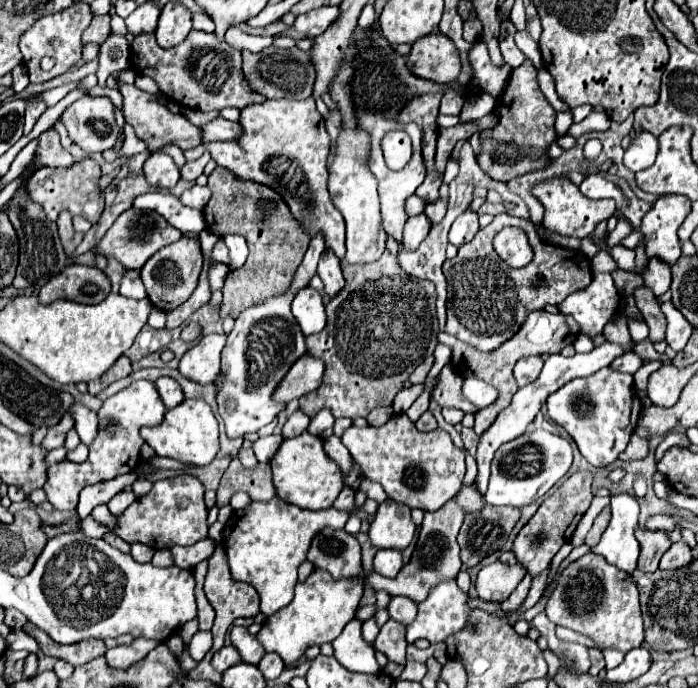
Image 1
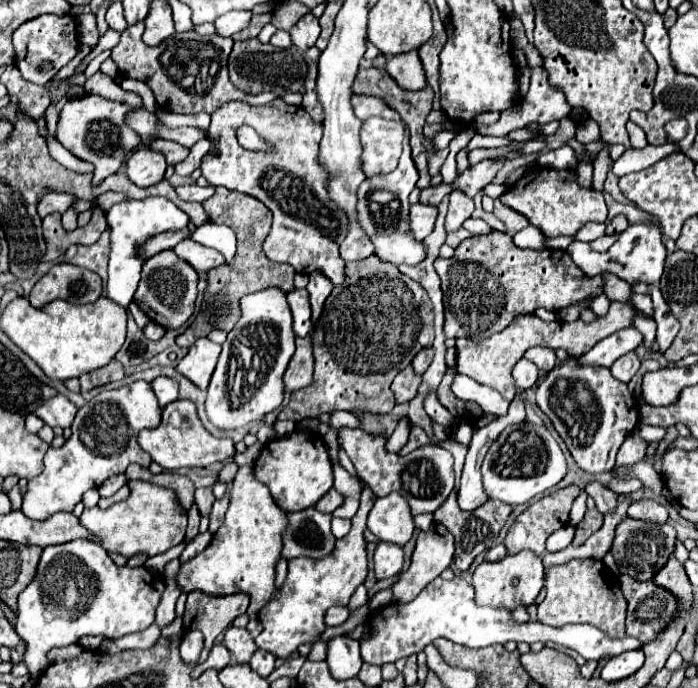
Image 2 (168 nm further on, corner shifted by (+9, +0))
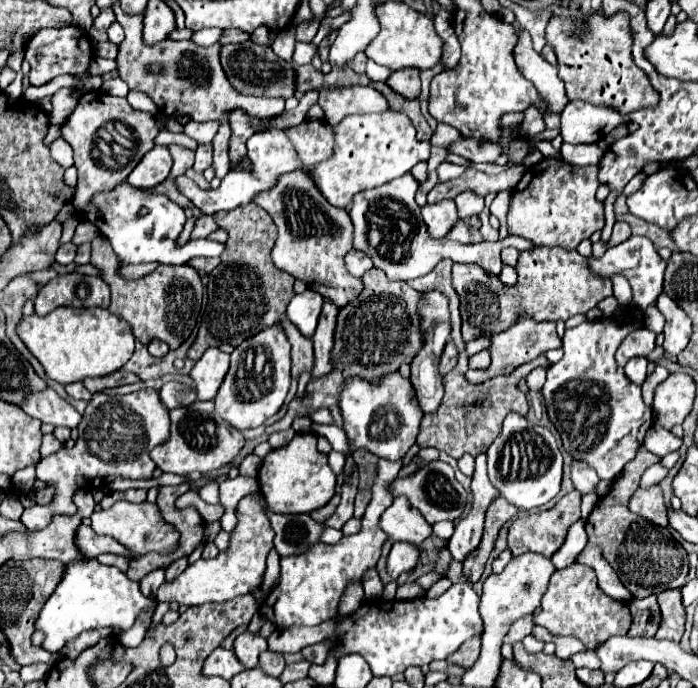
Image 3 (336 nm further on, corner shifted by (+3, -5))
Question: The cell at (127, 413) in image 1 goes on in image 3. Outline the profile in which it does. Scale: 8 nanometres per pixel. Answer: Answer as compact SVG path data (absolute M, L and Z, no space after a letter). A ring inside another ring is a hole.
M141 388L125 396L95 394L79 422L79 438L73 448L61 448L57 454L43 458L37 464L37 478L55 486L55 496L45 506L25 508L21 522L31 530L43 530L53 514L75 514L73 496L77 490L93 490L111 484L115 478L153 478L155 464L149 452L169 438L169 410L161 404L157 390Z

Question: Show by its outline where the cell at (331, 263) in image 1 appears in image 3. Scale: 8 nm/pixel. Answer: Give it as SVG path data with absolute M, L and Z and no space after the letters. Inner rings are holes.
M323 300L323 310L319 318L319 326L313 334L315 344L315 368L313 376L323 376L331 372L331 348L333 348L333 330L335 330L335 318L339 308L333 306L333 302Z

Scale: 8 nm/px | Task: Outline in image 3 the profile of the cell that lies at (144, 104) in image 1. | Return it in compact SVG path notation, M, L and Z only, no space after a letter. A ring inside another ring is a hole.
M169 146L169 152L173 156L173 168L171 168L173 178L185 174L185 170L189 170L193 166L193 158L195 158L193 150L187 150L183 146Z

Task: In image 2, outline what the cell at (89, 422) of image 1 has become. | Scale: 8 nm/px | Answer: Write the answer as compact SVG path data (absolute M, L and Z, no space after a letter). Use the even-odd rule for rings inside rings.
M59 393L35 409L35 415L41 417L47 425L63 427L63 429L71 427L75 413L77 413L77 407L65 395L59 395Z

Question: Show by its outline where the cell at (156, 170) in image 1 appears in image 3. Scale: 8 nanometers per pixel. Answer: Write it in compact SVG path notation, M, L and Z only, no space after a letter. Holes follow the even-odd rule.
M155 146L149 150L141 162L135 166L135 170L129 174L127 182L135 188L151 190L157 184L161 184L171 170L171 154L165 146Z

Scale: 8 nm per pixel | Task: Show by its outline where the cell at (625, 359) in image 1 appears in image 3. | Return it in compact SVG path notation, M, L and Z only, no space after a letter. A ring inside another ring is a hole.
M633 358L625 364L625 376L635 382L635 384L643 384L645 376L647 376L647 364L649 360L647 358Z

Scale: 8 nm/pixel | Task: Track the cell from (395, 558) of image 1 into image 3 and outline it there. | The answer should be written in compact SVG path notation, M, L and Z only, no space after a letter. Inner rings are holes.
M395 542L387 556L387 574L391 576L391 580L397 580L399 574L403 574L403 572L411 572L417 564L417 558L419 558L417 546L411 546L405 542Z

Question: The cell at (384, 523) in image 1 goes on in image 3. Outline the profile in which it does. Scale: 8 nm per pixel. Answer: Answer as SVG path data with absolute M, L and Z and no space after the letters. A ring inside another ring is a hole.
M405 496L393 500L393 504L383 512L379 524L393 542L409 542L417 546L431 536L431 524L425 522L421 512L413 508Z

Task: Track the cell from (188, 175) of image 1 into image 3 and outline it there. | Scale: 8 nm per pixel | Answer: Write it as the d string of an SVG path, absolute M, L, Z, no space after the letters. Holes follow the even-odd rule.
M199 144L197 154L195 154L193 170L195 172L205 172L211 166L211 158L213 158L213 146L211 144Z

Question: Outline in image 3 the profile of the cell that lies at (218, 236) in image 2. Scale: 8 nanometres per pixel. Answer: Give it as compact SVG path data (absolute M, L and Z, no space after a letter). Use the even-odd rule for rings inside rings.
M123 182L111 192L95 194L85 218L93 222L99 232L111 242L117 258L121 264L187 264L189 258L197 256L221 256L225 252L225 244L203 238L203 240L189 240L185 246L175 248L175 240L183 230L185 224L185 210L171 202L163 194L143 194L141 190ZM141 206L147 208L147 214L139 214Z

